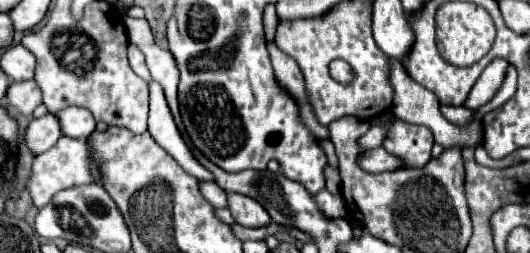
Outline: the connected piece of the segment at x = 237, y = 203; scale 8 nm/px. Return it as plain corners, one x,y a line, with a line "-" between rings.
229,194
229,210
233,214
233,218
237,220
237,224
247,226
247,228
261,228
271,224
269,214
265,212
265,208
243,194

